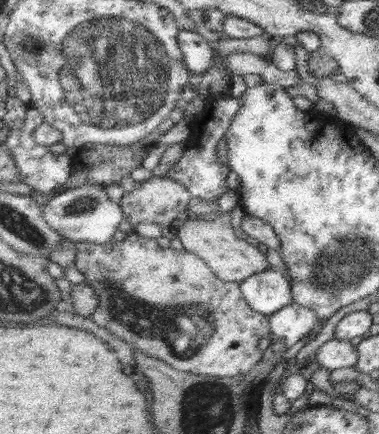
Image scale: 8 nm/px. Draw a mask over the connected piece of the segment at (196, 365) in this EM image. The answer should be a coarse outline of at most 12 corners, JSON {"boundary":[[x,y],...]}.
{"boundary":[[76,243],[90,318],[173,368],[244,375],[270,316],[185,248]]}

